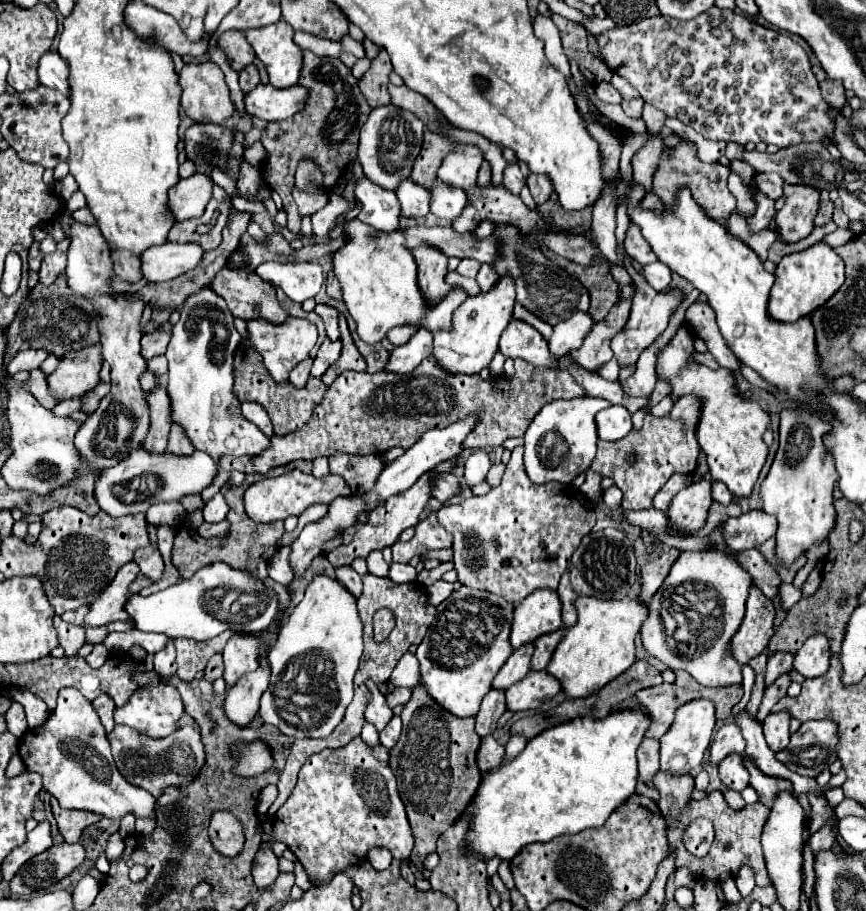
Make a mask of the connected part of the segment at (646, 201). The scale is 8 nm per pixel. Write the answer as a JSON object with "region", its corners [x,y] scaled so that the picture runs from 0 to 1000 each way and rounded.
{"region":[[[751,210],[748,214],[744,214],[744,218],[741,218],[739,225],[741,225],[741,229],[751,229],[751,232],[760,232],[760,234],[764,234],[764,229],[767,229],[767,227],[764,227],[767,223],[764,223],[762,216],[755,214],[753,210]]]}

